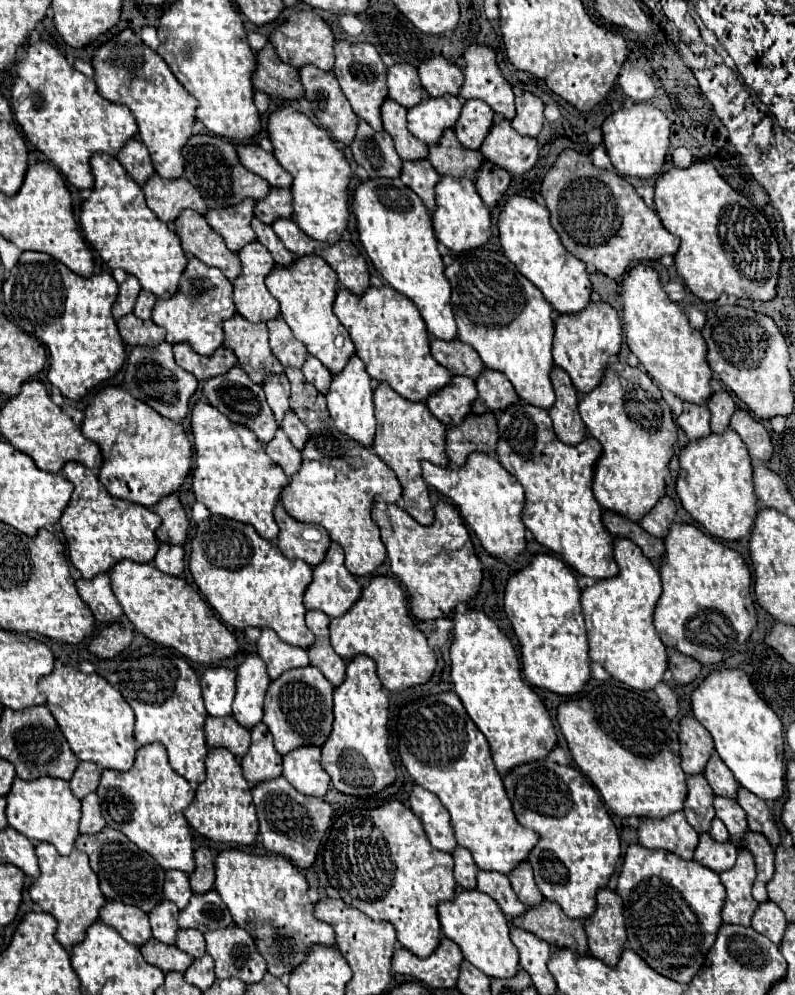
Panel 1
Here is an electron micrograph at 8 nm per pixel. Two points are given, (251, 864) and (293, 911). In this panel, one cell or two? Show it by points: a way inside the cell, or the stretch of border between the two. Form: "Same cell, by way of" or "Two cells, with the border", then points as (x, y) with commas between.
Same cell, by way of (272, 875), (290, 894)

